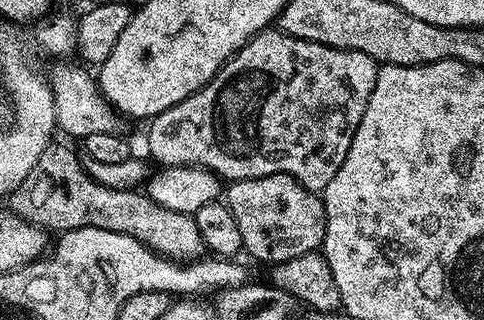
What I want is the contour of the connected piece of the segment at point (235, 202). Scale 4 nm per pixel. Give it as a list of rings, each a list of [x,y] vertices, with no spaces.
[[[273,173],[256,179],[229,182],[224,189],[224,203],[232,211],[236,227],[240,227],[243,250],[247,254],[250,252],[258,261],[271,263],[287,261],[322,248],[326,230],[326,212],[321,196],[315,190],[305,189],[295,177],[290,177],[287,173]]]

